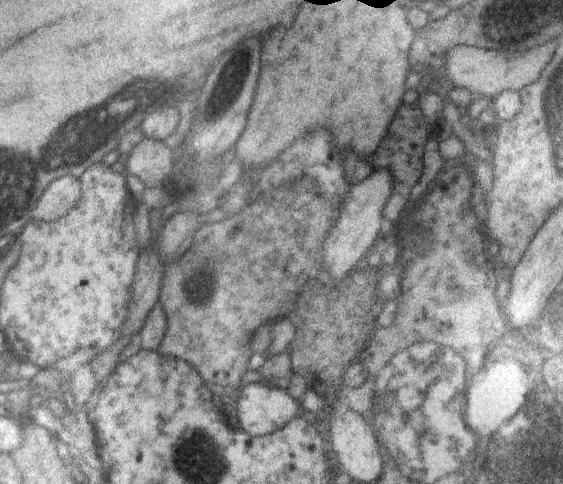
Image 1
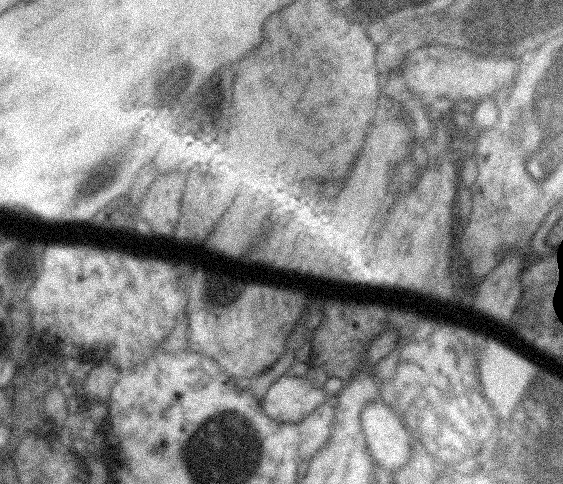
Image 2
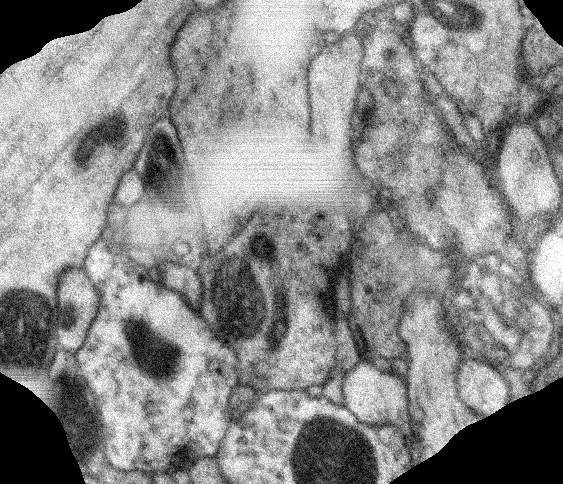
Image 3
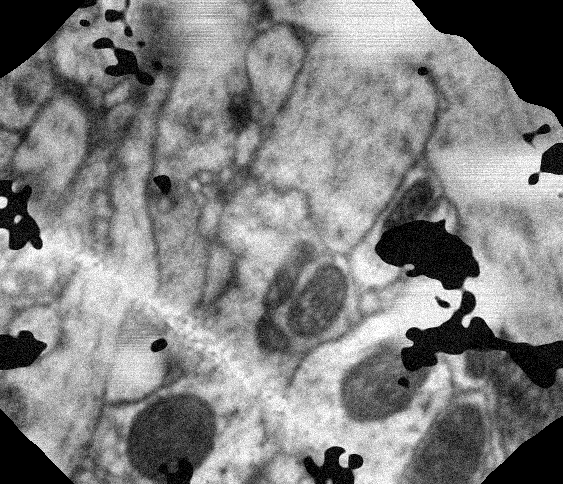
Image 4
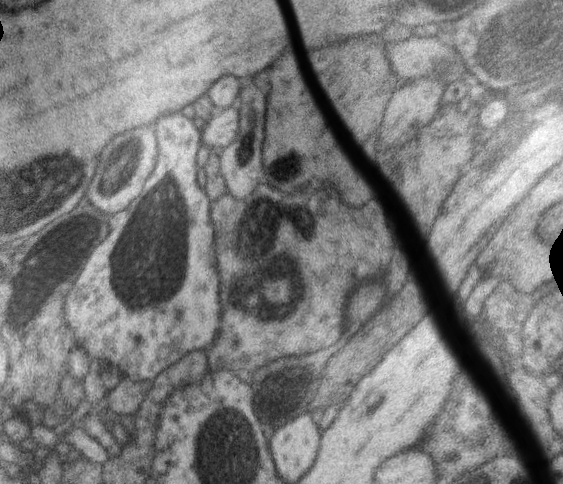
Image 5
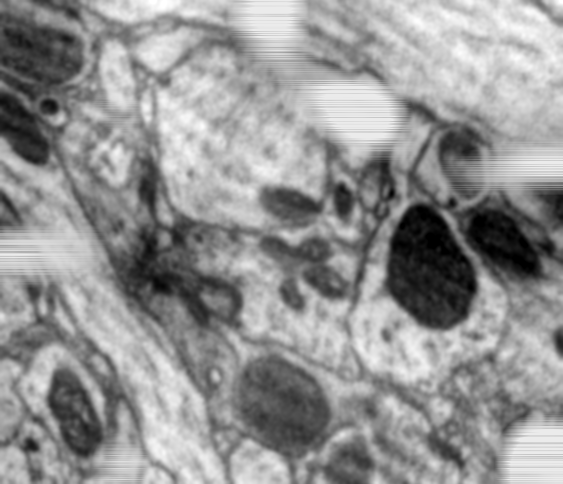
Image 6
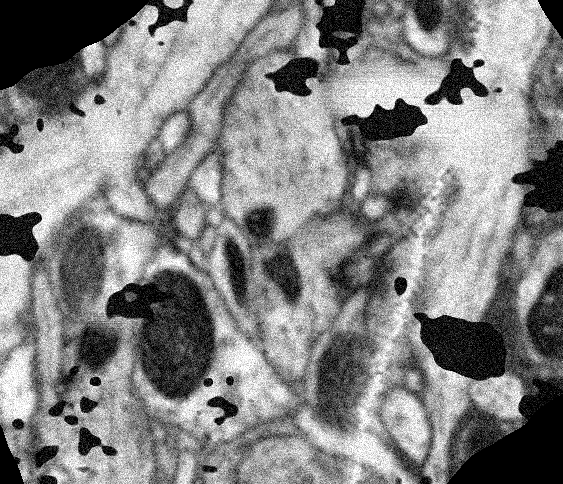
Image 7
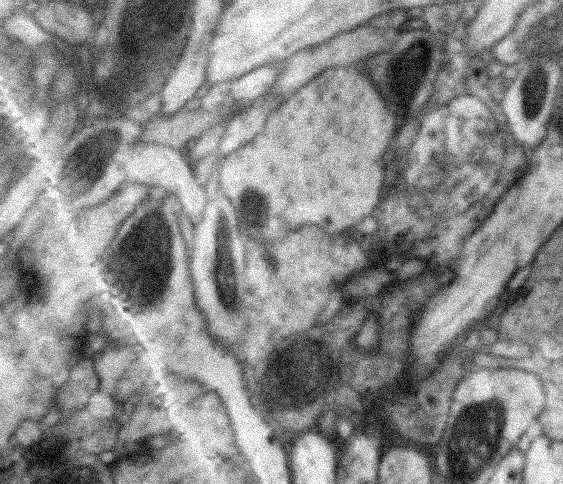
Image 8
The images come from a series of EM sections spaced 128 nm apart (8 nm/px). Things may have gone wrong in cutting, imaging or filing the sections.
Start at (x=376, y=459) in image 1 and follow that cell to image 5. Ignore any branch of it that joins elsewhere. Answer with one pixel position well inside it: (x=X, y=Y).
(x=406, y=483)

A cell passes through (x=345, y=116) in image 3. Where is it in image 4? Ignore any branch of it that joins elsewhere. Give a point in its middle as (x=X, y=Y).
(x=272, y=58)

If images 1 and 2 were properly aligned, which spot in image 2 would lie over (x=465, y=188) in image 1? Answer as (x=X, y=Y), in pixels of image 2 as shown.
(x=444, y=198)

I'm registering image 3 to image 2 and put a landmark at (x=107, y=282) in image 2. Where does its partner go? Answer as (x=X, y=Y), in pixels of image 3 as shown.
(x=146, y=395)

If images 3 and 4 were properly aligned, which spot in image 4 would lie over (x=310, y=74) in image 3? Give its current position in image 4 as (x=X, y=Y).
(x=298, y=77)

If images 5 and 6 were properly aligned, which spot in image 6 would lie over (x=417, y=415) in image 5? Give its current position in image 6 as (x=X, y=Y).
(x=157, y=429)

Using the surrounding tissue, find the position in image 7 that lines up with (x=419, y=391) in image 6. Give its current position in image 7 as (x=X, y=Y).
(x=223, y=446)

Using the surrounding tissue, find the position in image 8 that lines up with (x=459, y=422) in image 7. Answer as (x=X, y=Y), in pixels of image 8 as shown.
(x=352, y=482)

